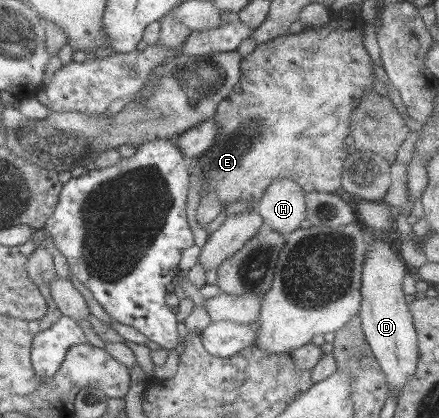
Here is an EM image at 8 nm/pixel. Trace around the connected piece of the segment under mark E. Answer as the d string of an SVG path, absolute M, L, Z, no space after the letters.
M339 21L330 25L330 27L320 26L315 29L303 29L300 33L291 33L275 37L263 44L257 44L254 51L242 58L242 79L239 81L242 88L242 94L234 94L227 97L218 109L215 122L220 128L220 137L216 143L204 154L201 155L201 167L207 173L207 184L203 187L203 195L206 196L213 189L219 193L222 203L228 207L231 203L237 201L260 202L263 199L265 191L269 189L278 179L293 179L305 191L324 193L342 192L341 181L344 171L344 159L348 155L348 144L350 142L350 122L354 110L359 106L363 93L366 89L374 87L374 69L366 47L364 46L364 31L362 27L351 27L346 21Z

